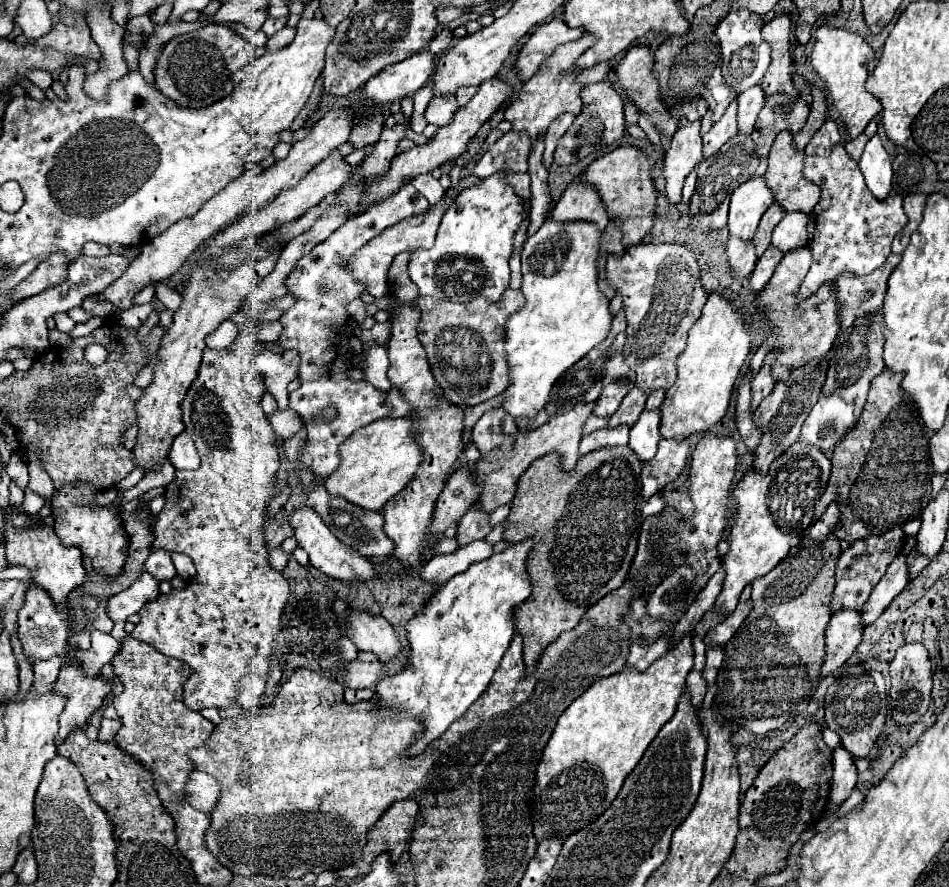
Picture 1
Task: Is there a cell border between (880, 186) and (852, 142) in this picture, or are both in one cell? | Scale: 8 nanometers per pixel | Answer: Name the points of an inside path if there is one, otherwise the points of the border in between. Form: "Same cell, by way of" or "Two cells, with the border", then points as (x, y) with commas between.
Two cells, with the border (858, 162), (861, 158), (865, 145), (869, 142), (869, 139)

